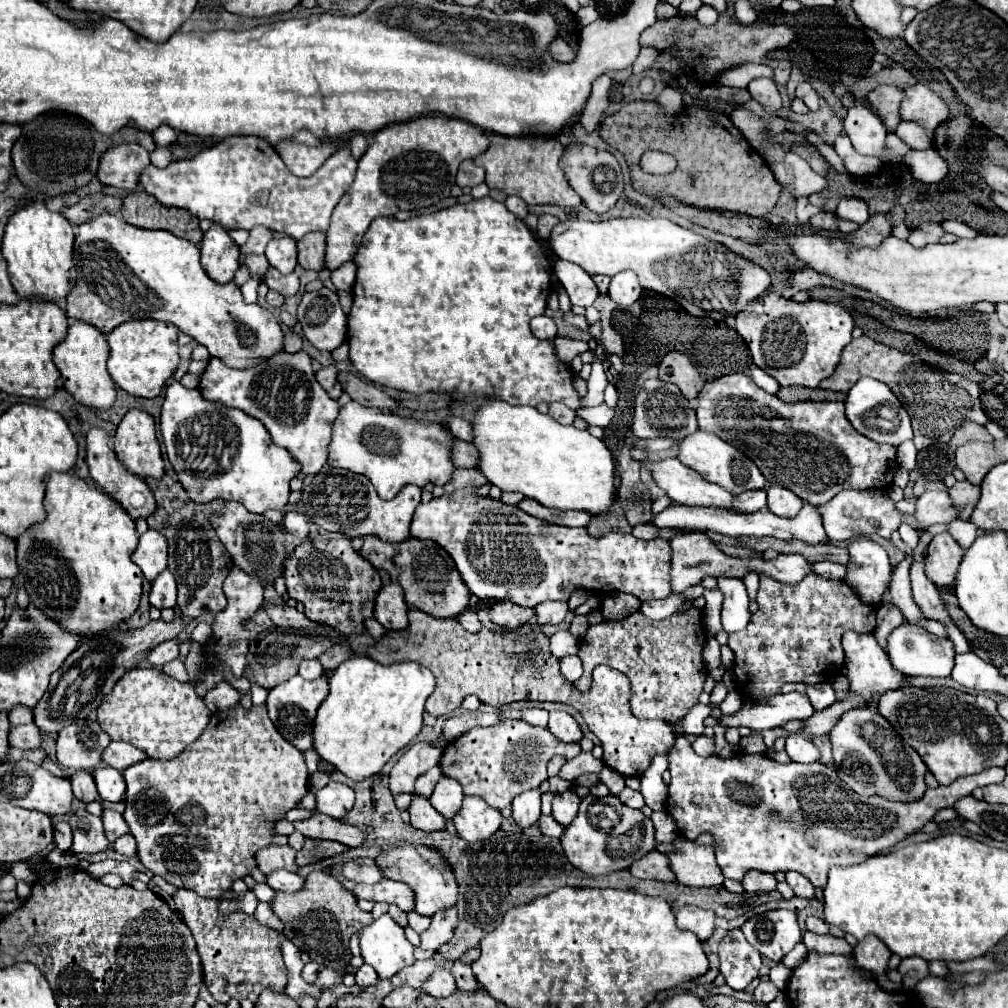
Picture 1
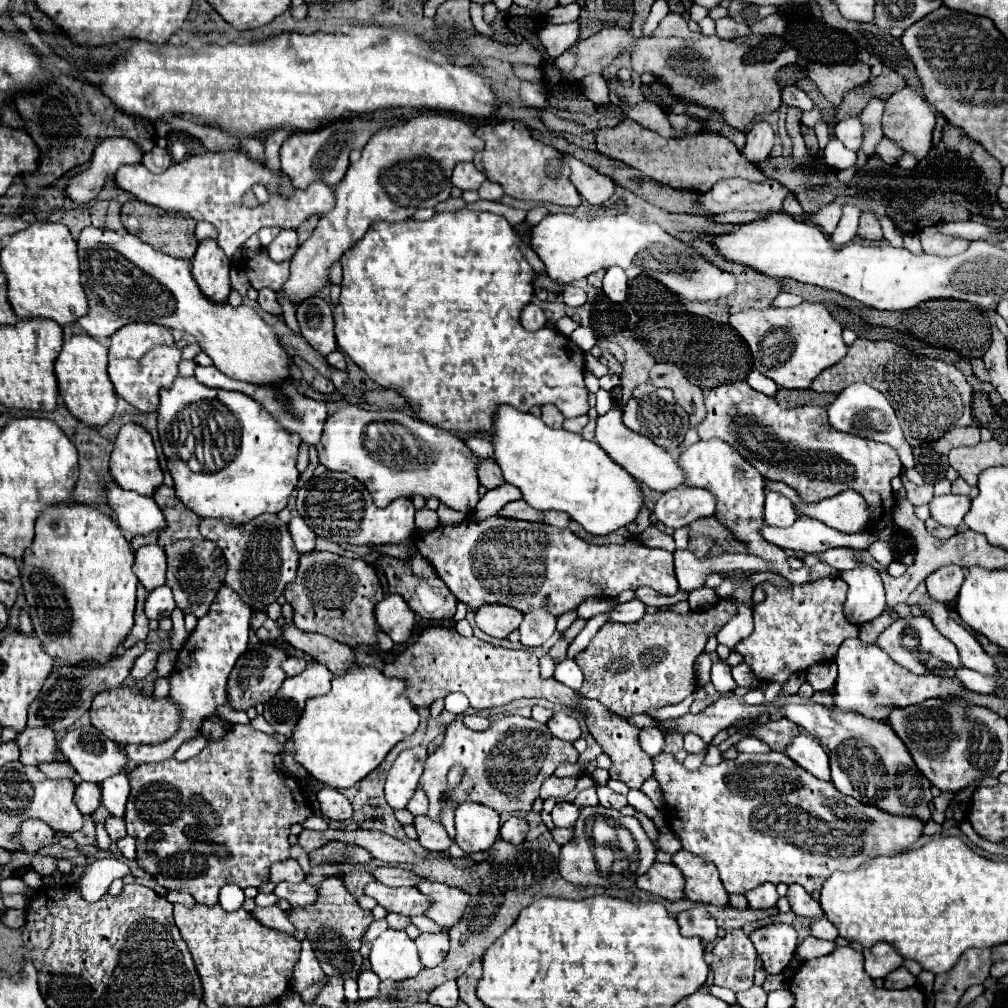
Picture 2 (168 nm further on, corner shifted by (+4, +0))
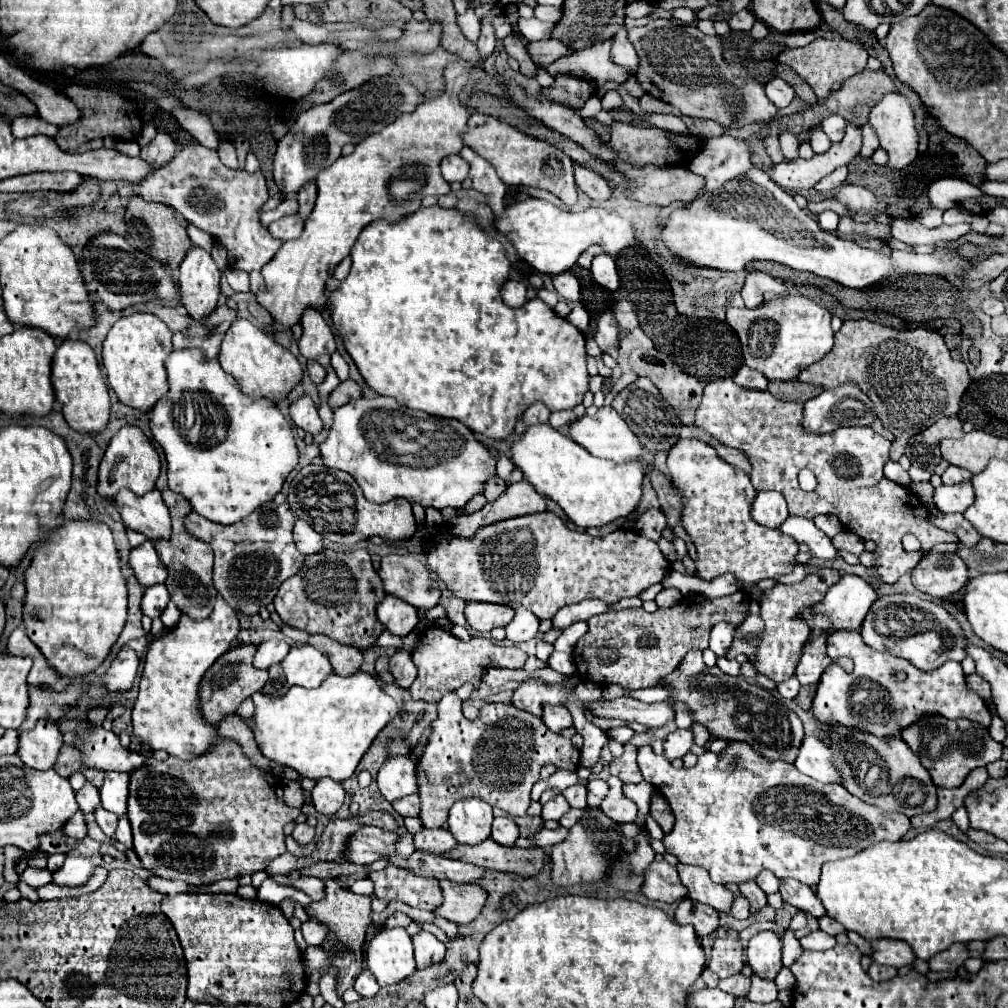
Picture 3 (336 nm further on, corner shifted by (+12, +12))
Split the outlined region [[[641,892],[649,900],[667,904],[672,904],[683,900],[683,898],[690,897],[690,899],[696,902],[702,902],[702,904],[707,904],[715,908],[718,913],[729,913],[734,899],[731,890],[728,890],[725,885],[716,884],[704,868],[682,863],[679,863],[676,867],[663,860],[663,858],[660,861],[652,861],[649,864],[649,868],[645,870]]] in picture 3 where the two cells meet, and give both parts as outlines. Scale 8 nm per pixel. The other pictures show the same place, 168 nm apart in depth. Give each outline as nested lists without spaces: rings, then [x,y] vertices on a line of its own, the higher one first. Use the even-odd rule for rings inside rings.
[[[661,858],[652,861],[645,870],[641,892],[649,900],[672,904],[686,898],[688,890],[679,878],[677,867]]]
[[[679,863],[679,878],[688,890],[687,897],[715,908],[718,913],[729,913],[734,895],[725,885],[716,884],[707,870],[698,866]]]

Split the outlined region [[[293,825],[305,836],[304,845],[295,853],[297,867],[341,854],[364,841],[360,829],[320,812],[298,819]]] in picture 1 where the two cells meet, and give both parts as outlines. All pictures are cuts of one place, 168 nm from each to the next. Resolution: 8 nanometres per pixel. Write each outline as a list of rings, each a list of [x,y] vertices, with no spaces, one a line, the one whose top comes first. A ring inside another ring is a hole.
[[[320,812],[306,819],[298,819],[293,825],[305,838],[331,840],[348,847],[360,846],[364,841],[360,829]]]
[[[305,838],[304,845],[295,853],[295,864],[300,867],[305,864],[319,862],[319,860],[341,854],[341,852],[348,851],[348,849],[348,846],[340,844],[340,842]]]

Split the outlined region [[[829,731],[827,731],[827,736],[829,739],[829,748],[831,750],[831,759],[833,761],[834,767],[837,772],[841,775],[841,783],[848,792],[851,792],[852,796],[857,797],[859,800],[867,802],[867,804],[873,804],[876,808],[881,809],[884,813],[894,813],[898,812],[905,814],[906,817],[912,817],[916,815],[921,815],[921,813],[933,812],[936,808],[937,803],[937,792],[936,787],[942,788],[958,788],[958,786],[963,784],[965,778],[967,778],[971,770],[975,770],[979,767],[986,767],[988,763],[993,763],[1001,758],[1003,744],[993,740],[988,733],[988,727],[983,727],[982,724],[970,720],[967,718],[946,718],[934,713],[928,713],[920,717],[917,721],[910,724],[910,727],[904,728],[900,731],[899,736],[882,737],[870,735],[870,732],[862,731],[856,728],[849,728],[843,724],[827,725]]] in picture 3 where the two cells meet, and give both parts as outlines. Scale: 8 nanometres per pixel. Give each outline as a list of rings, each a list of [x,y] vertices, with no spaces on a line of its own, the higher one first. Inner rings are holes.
[[[928,713],[900,731],[899,738],[906,742],[910,751],[928,770],[932,783],[942,788],[958,788],[971,770],[986,767],[1001,758],[1003,744],[993,740],[988,727],[967,718],[946,718]]]
[[[838,723],[827,727],[833,765],[841,775],[842,786],[852,796],[875,805],[884,813],[898,812],[912,817],[933,812],[937,803],[937,786],[904,740],[899,736],[879,738]]]

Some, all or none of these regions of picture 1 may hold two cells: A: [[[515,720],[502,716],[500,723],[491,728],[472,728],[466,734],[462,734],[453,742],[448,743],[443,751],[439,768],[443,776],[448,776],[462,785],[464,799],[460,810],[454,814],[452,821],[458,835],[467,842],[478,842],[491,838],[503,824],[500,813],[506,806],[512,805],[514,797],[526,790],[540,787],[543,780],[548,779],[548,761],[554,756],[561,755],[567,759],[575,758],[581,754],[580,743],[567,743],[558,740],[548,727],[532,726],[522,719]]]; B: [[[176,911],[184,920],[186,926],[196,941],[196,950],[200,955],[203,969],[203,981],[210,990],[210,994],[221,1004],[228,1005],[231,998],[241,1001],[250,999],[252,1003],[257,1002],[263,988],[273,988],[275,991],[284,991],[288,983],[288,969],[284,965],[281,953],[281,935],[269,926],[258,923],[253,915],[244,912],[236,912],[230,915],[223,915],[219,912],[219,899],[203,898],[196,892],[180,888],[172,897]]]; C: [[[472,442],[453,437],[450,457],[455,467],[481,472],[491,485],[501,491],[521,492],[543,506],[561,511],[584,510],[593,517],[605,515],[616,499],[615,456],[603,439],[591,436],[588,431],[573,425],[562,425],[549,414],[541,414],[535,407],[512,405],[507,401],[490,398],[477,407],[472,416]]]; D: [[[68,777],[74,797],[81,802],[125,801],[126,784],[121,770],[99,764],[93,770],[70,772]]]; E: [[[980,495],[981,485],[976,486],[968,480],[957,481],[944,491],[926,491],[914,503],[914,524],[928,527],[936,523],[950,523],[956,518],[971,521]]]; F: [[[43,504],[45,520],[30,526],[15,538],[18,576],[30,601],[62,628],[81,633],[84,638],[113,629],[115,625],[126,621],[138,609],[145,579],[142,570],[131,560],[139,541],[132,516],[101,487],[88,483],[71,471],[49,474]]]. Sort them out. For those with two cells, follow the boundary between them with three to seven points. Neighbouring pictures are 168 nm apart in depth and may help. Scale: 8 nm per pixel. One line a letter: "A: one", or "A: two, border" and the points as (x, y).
A: two, border (465, 795), (479, 795), (490, 805), (501, 810)
B: one
C: two, border (471, 443), (478, 454), (476, 469)
D: two, border (92, 770), (91, 776), (100, 799)
E: two, border (947, 489), (947, 494), (957, 517)
F: one

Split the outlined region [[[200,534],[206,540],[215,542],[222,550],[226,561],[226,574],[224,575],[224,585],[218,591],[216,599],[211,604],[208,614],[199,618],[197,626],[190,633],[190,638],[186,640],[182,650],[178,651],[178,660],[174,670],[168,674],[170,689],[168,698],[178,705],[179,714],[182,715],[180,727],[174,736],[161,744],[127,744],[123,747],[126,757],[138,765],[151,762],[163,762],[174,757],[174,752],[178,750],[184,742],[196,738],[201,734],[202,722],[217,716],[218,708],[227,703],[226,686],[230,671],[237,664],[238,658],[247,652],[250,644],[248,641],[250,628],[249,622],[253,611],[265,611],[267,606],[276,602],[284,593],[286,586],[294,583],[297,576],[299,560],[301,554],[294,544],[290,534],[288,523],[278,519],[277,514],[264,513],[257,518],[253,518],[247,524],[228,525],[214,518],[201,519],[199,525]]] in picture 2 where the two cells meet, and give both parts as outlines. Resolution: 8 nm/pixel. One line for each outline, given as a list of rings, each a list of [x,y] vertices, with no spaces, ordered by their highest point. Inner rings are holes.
[[[264,513],[247,524],[228,525],[214,518],[201,519],[200,534],[215,542],[226,561],[224,585],[238,594],[239,600],[253,611],[265,611],[284,593],[286,586],[294,583],[301,554],[294,544],[288,523],[278,519],[277,514]]]
[[[222,585],[208,614],[198,619],[190,638],[186,640],[182,650],[178,651],[174,670],[167,676],[170,682],[167,697],[178,705],[179,714],[182,715],[180,727],[174,736],[161,744],[125,745],[123,750],[130,761],[142,765],[169,760],[184,742],[201,734],[204,720],[217,716],[218,708],[227,703],[226,686],[230,671],[237,664],[238,658],[250,647],[248,637],[252,612],[250,606],[239,600],[238,594],[232,588]]]

